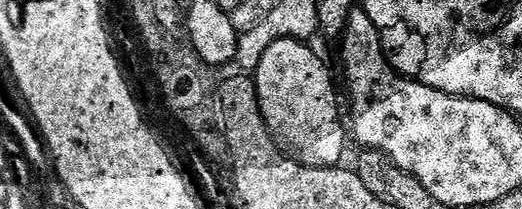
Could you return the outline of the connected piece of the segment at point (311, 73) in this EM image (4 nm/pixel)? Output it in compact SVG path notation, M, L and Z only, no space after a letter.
M292 39L278 40L266 49L254 72L259 105L272 137L281 149L289 153L301 165L319 169L335 168L341 164L341 157L348 139L346 127L342 125L338 101L332 77L323 61L309 48L310 45Z

